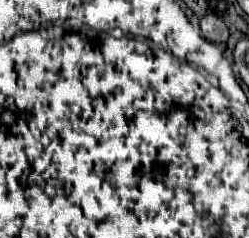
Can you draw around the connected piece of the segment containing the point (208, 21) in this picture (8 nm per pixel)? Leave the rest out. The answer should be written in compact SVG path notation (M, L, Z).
M202 16L200 18L200 32L206 40L220 44L228 40L228 28L218 16Z

